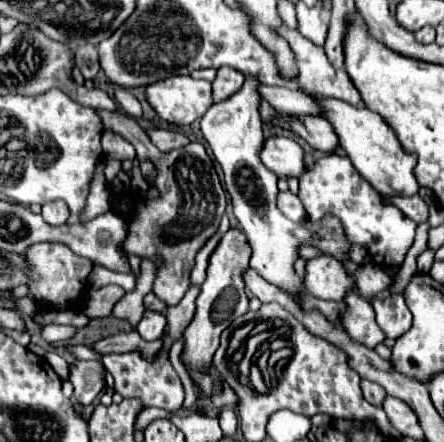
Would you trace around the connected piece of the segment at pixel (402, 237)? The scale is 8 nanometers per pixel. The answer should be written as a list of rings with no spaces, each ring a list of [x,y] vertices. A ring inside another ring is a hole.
[[[328,154],[320,158],[316,166],[300,178],[298,198],[304,204],[308,218],[314,222],[328,212],[338,216],[344,224],[348,240],[356,246],[366,248],[372,262],[382,268],[400,266],[406,258],[406,252],[414,244],[418,224],[406,218],[396,206],[386,204],[380,194],[358,174],[358,170],[354,170],[352,162],[346,156]]]

